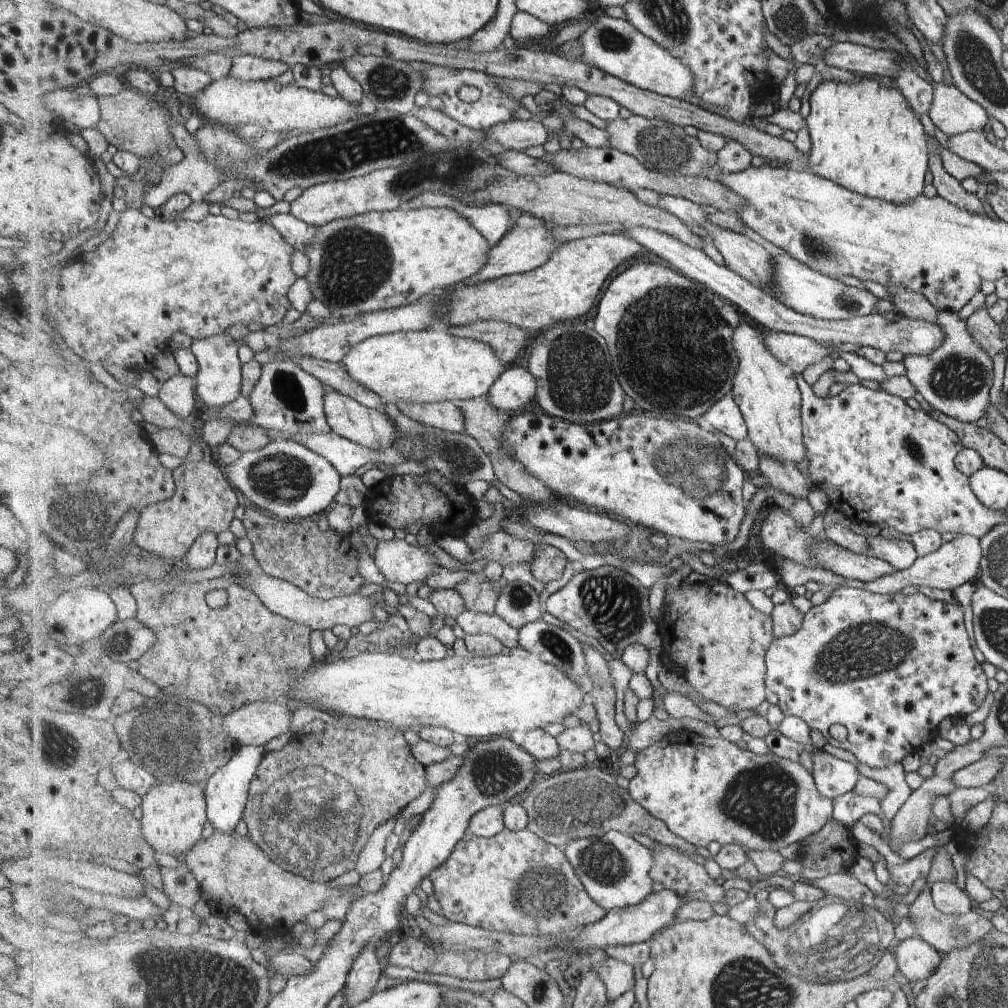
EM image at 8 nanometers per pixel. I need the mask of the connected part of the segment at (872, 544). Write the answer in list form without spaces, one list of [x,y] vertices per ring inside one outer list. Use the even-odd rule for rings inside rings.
[[[887,533],[871,536],[867,542],[869,548],[866,548],[864,554],[887,562],[895,571],[910,568],[918,558],[913,545],[897,539],[896,536],[891,538]]]

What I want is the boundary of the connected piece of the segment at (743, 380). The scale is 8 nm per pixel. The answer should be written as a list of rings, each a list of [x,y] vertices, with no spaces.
[[[749,322],[741,323],[735,332],[734,348],[739,356],[739,369],[734,377],[733,396],[746,418],[748,439],[760,456],[773,456],[783,466],[795,467],[806,456],[799,374],[767,348],[763,332]]]

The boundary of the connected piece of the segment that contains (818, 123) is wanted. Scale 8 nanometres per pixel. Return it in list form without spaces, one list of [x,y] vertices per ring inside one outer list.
[[[867,76],[857,84],[842,84],[834,80],[820,83],[812,92],[812,112],[807,120],[812,140],[809,170],[852,192],[891,204],[907,204],[909,200],[917,199],[922,195],[923,176],[927,172],[925,132],[917,115],[905,102],[906,98],[896,88],[886,88]]]

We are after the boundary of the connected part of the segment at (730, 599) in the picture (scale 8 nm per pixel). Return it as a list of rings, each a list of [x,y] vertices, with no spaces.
[[[685,580],[675,587],[670,586],[667,582],[667,584],[664,584],[664,601],[664,615],[661,620],[661,634],[664,648],[663,666],[669,671],[674,671],[683,676],[685,681],[689,683],[689,686],[697,692],[699,700],[716,703],[717,705],[727,708],[731,712],[733,710],[757,709],[765,701],[765,697],[768,693],[766,687],[766,675],[768,674],[766,655],[767,652],[770,651],[771,644],[776,640],[772,616],[767,616],[766,613],[755,608],[747,599],[745,593],[734,590],[727,582],[721,583],[715,580],[702,584],[689,584],[689,582]]]

